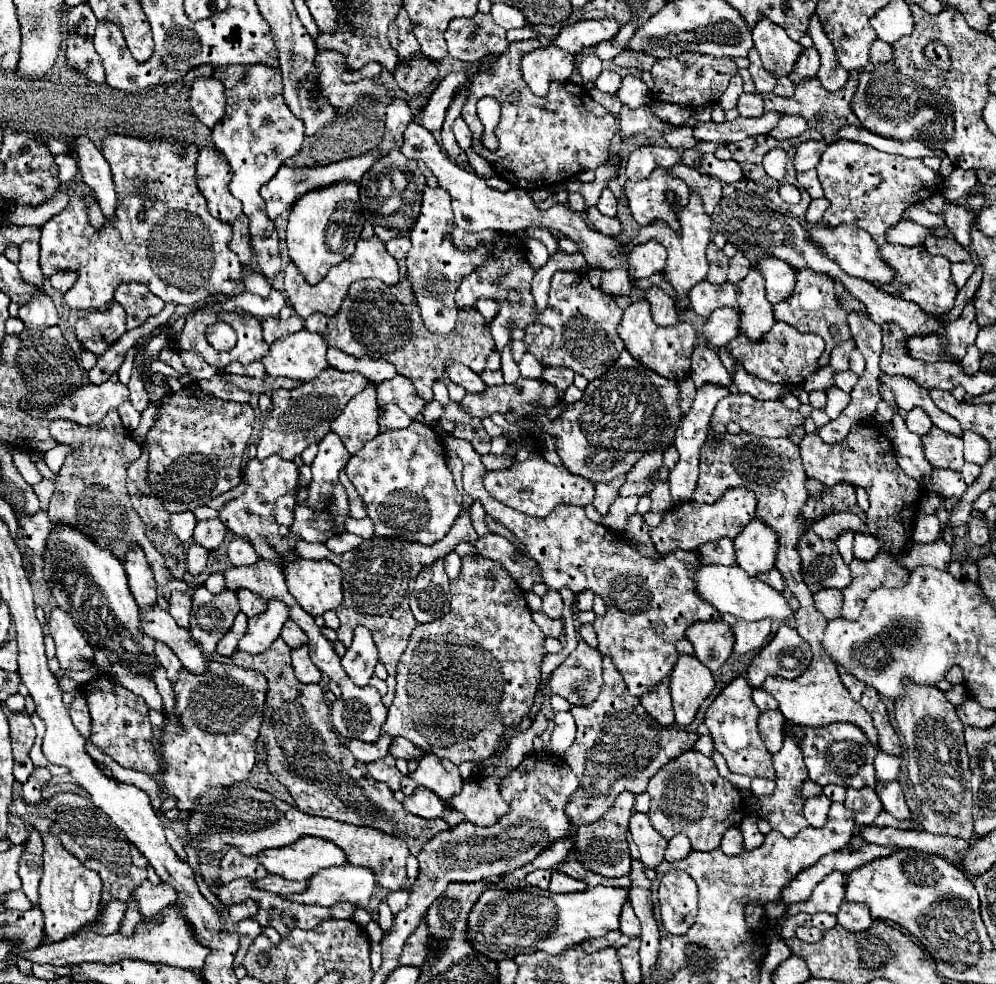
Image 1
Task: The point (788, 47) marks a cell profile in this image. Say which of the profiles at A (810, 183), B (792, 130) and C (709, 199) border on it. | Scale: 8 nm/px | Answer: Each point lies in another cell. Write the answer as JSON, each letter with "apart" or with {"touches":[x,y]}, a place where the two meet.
{"A":"apart","B":"apart","C":"apart"}

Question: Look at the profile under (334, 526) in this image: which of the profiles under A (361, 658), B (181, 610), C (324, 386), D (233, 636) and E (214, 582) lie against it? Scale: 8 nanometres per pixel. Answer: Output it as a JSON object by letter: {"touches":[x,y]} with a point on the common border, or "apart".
{"A":"apart","B":"apart","C":{"touches":[323,437]},"D":"apart","E":"apart"}

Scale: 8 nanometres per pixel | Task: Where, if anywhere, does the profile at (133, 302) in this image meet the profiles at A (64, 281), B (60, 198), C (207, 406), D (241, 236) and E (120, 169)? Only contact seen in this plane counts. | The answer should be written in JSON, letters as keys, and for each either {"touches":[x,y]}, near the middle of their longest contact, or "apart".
{"A":"apart","B":"apart","C":"apart","D":"apart","E":{"touches":[140,283]}}

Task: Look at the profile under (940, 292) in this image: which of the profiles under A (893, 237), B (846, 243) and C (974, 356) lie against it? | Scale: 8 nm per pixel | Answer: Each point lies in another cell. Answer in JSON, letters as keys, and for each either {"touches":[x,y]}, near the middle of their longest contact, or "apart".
{"A":{"touches":[904,245]},"B":{"touches":[889,267]},"C":"apart"}

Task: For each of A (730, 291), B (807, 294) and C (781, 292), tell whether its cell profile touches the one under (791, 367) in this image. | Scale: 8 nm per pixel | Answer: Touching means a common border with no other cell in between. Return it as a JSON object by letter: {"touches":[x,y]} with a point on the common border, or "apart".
{"A":{"touches":[760,338]},"B":{"touches":[804,332]},"C":"apart"}

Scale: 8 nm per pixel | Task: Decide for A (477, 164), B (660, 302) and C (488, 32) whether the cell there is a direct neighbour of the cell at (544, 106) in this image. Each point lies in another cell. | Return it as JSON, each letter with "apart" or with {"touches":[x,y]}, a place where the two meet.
{"A":{"touches":[485,159]},"B":"apart","C":{"touches":[504,50]}}

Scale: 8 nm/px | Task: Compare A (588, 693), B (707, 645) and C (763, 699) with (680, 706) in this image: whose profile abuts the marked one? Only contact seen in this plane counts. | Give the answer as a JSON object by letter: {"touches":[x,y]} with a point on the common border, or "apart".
{"A":"apart","B":{"touches":[702,663]},"C":"apart"}

